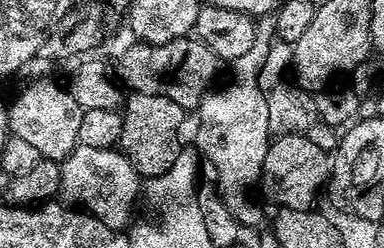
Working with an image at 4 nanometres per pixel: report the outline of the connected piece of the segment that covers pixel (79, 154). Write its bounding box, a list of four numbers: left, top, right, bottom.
[59,145,141,231]

